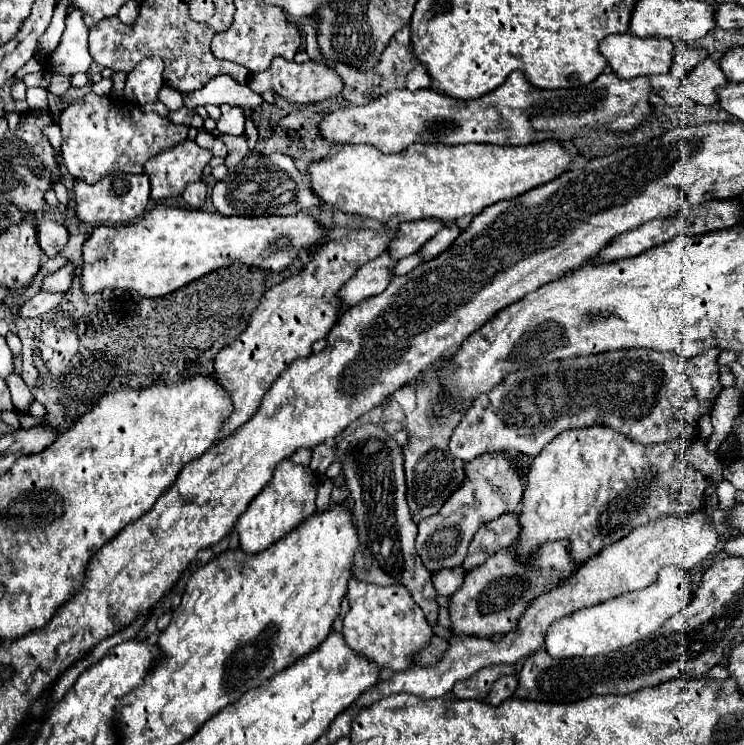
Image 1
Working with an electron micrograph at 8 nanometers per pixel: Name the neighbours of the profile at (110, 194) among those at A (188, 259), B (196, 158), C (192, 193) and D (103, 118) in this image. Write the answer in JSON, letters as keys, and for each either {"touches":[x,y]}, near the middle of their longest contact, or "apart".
{"A":{"touches":[117,224]},"B":{"touches":[149,182]},"C":"apart","D":{"touches":[107,175]}}

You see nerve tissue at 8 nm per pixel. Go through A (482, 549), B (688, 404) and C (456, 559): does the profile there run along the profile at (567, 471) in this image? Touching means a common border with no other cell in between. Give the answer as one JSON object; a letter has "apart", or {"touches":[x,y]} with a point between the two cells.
{"A":{"touches":[520,528]},"B":{"touches":[615,431]},"C":{"touches":[522,493]}}

